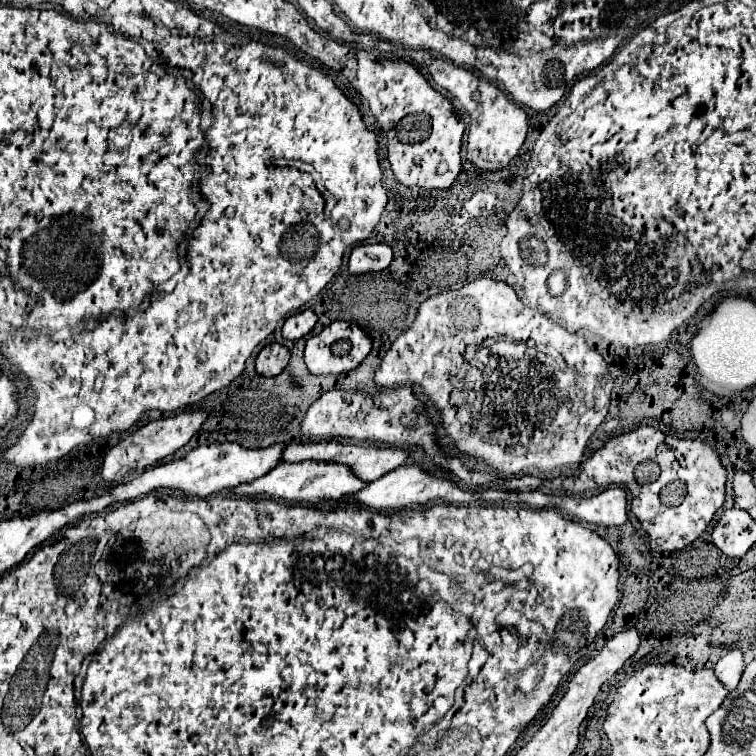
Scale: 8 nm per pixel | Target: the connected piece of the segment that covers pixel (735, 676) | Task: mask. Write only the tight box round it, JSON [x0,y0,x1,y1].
[715,650,743,692]

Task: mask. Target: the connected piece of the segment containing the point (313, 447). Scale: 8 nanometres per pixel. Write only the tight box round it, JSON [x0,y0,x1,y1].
[281,442,407,482]

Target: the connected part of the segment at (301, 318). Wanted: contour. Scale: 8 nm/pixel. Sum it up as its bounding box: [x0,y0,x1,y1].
[283,310,317,340]

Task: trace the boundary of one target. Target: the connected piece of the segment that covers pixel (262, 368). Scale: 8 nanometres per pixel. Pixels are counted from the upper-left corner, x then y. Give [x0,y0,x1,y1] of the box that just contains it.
[255,344,289,376]

